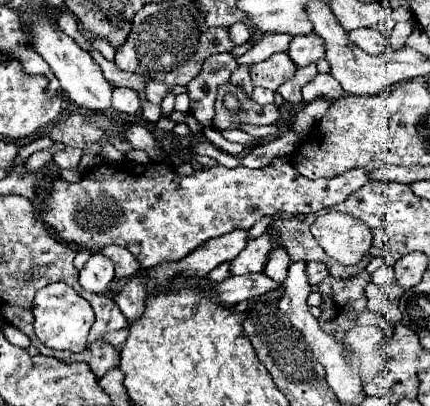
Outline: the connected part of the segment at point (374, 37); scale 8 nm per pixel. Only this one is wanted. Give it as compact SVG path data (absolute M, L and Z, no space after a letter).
M356 29L356 31L350 31L348 33L348 39L360 47L362 51L366 51L368 55L384 55L388 51L386 47L386 39L380 35L378 29Z

